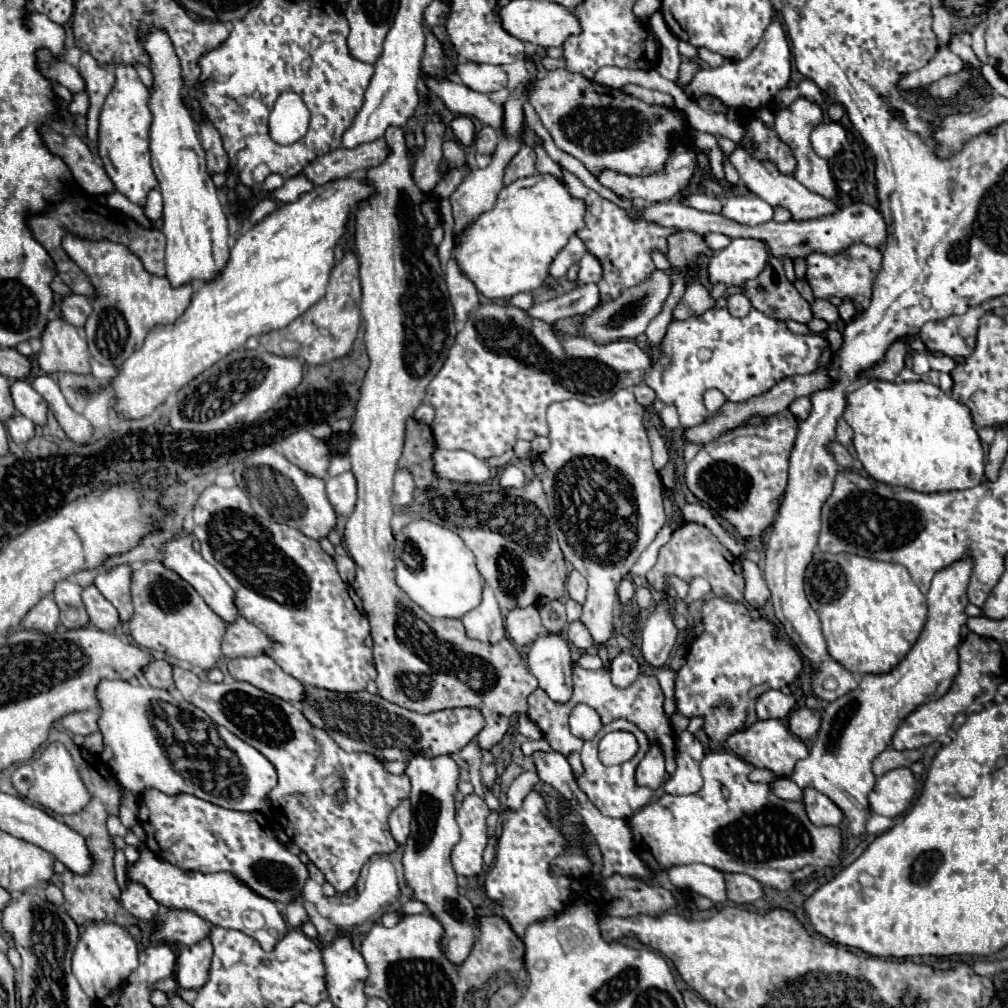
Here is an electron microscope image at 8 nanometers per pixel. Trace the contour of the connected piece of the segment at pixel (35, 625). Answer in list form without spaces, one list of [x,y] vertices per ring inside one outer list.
[[[52,596],[42,598],[24,618],[26,630],[38,630],[38,632],[54,632],[60,626],[58,618],[58,606]]]

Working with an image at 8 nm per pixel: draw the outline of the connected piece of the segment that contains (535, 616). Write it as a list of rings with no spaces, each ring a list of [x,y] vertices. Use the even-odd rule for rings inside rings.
[[[534,606],[514,608],[506,614],[506,634],[516,646],[520,648],[530,646],[532,640],[536,640],[536,636],[540,636],[542,632],[544,630],[542,630],[538,608]]]

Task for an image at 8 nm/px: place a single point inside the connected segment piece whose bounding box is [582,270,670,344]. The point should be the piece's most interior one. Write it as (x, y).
(626, 317)

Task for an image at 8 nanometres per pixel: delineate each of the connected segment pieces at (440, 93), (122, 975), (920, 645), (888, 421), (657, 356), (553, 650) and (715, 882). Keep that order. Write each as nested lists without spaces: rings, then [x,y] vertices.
[[[426,78],[426,86],[446,104],[448,110],[462,116],[478,118],[482,124],[492,126],[498,132],[502,130],[502,120],[504,120],[502,106],[494,104],[486,94],[474,92],[464,84],[458,84],[446,78],[440,78],[440,80]]]
[[[90,924],[80,936],[76,950],[72,954],[72,972],[80,982],[82,990],[92,1000],[106,998],[114,988],[118,988],[132,970],[138,966],[138,948],[134,938],[126,928],[118,924]]]
[[[962,558],[936,572],[926,594],[928,622],[918,642],[892,672],[878,676],[866,674],[856,690],[840,696],[826,706],[822,714],[822,726],[814,738],[814,746],[810,748],[810,756],[800,760],[788,776],[800,788],[814,788],[826,794],[836,806],[840,806],[848,820],[848,830],[854,836],[864,832],[866,820],[870,816],[868,792],[876,782],[872,774],[872,760],[882,750],[886,750],[898,724],[910,712],[914,712],[924,702],[942,698],[944,692],[948,692],[958,672],[958,648],[968,634],[968,616],[964,608],[968,606],[966,588],[970,582],[972,566],[972,558]]]
[[[868,380],[864,386],[860,386],[858,390],[848,394],[848,406],[844,410],[844,420],[850,424],[852,432],[854,432],[854,448],[856,448],[856,456],[862,462],[864,470],[878,482],[884,482],[888,486],[910,486],[916,492],[946,492],[946,490],[966,490],[966,488],[974,488],[984,480],[984,450],[980,444],[980,438],[976,434],[976,428],[972,426],[972,414],[968,412],[968,406],[960,404],[958,400],[954,400],[950,394],[942,392],[940,388],[936,388],[930,382],[886,382],[886,380]]]
[[[712,308],[702,316],[692,316],[688,320],[672,320],[660,350],[650,348],[652,368],[664,368],[660,374],[660,386],[654,388],[656,398],[664,404],[672,404],[678,410],[680,426],[692,428],[702,424],[710,412],[706,410],[702,396],[706,388],[718,388],[732,402],[746,402],[752,396],[768,392],[776,382],[794,374],[810,374],[816,370],[822,350],[828,346],[826,336],[816,334],[794,334],[780,320],[764,316],[760,310],[752,308],[748,316],[734,318],[726,308]]]
[[[540,636],[532,646],[528,654],[528,666],[530,672],[538,678],[538,686],[548,694],[550,700],[558,704],[566,704],[572,698],[572,658],[570,658],[570,646],[560,636]]]
[[[686,864],[666,870],[670,882],[678,890],[692,890],[700,896],[710,898],[714,904],[726,902],[724,874],[706,864]]]

